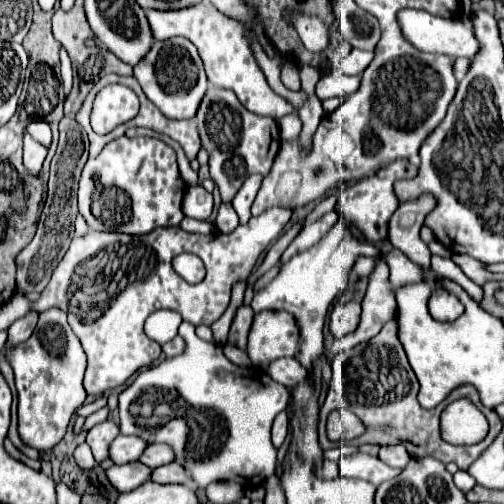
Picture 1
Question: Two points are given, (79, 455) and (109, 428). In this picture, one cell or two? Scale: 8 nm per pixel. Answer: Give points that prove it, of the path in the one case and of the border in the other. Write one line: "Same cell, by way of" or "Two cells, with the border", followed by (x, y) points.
Two cells, with the border (85, 443), (88, 444), (88, 446), (90, 446), (92, 454), (94, 455), (97, 464)

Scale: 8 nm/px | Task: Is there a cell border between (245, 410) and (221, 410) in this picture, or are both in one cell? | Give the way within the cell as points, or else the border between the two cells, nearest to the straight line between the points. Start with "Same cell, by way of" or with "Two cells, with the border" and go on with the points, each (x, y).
Same cell, by way of (232, 405)

